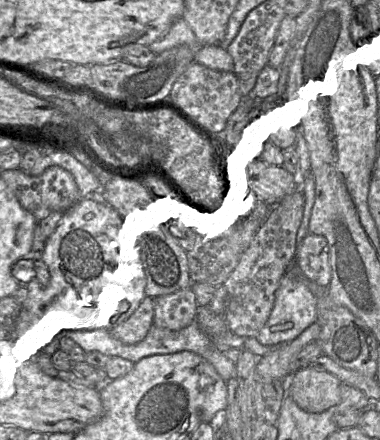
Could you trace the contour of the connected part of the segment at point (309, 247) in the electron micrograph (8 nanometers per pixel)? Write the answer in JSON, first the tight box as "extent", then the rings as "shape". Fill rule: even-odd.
{"extent":[294,232,331,288],"shape":[[[308,232],[296,248],[294,263],[304,277],[327,288],[331,269],[329,247],[323,236]]]}

